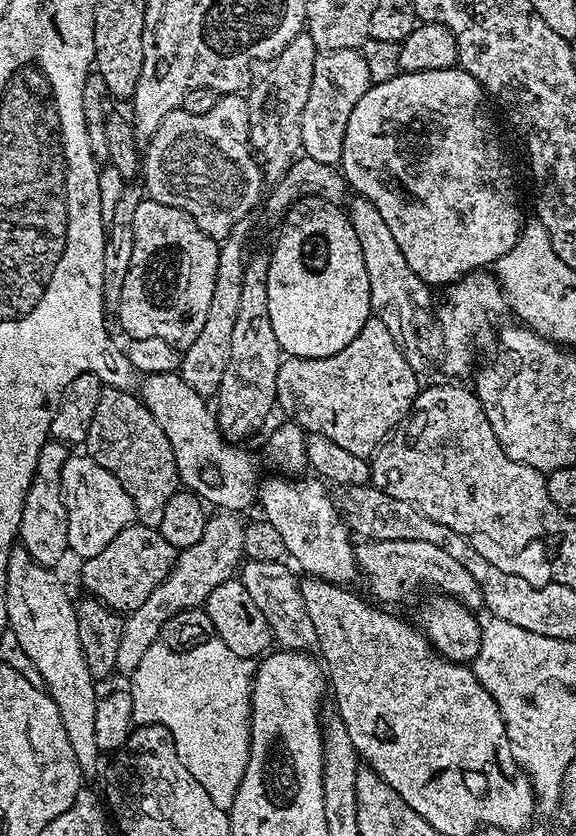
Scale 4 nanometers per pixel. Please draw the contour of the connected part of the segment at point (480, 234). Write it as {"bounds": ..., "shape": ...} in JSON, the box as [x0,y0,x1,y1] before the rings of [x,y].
{"bounds":[338,66,526,286],"shape":[[[459,66],[446,70],[401,72],[400,75],[390,78],[390,82],[372,84],[354,106],[346,125],[345,142],[342,144],[342,156],[338,167],[344,173],[349,189],[357,197],[369,200],[371,204],[378,206],[378,214],[382,214],[394,242],[398,242],[398,250],[402,250],[403,256],[406,257],[406,266],[410,266],[410,270],[424,286],[455,284],[469,272],[478,272],[495,265],[496,260],[502,258],[502,254],[506,254],[506,250],[510,250],[514,242],[518,242],[520,231],[524,229],[526,213],[520,209],[520,192],[516,189],[516,176],[508,165],[508,156],[500,145],[500,136],[496,133],[487,110],[484,109],[484,100],[486,101],[486,93],[483,86]]]}

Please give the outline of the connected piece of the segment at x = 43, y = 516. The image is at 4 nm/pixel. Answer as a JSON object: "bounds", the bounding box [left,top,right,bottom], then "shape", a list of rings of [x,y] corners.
{"bounds":[19,439,70,569],"shape":[[[49,439],[48,443],[42,446],[42,454],[38,454],[38,466],[34,470],[26,502],[22,506],[19,543],[36,562],[51,569],[55,569],[56,563],[70,552],[68,515],[62,494],[62,468],[66,466],[69,455],[69,445],[59,444],[57,440]]]}

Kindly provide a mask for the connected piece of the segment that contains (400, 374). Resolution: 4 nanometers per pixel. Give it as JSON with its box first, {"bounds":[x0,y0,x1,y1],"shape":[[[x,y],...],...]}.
{"bounds":[276,318,422,458],"shape":[[[370,318],[362,326],[358,338],[354,338],[346,350],[338,350],[338,354],[326,358],[284,358],[278,366],[276,398],[279,411],[284,411],[288,415],[285,417],[305,433],[322,434],[330,438],[330,442],[342,446],[342,450],[368,458],[391,436],[412,408],[422,387],[421,381],[416,380],[419,380],[418,374],[410,362],[406,362],[398,342],[394,342],[394,334],[386,330],[381,320]]]}

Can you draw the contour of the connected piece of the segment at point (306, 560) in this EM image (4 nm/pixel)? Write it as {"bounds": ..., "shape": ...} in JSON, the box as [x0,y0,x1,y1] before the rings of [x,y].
{"bounds":[258,474,358,586],"shape":[[[280,474],[272,476],[265,484],[263,481],[259,485],[258,504],[259,507],[264,507],[264,512],[262,512],[263,519],[268,520],[270,526],[274,526],[274,530],[278,530],[278,534],[282,534],[282,542],[286,542],[288,556],[291,559],[296,559],[297,565],[295,564],[295,567],[301,573],[304,571],[304,574],[307,574],[309,577],[326,580],[330,584],[341,586],[351,585],[351,580],[354,578],[357,579],[358,576],[354,540],[349,533],[343,516],[340,514],[339,507],[334,503],[333,497],[332,500],[328,497],[327,490],[329,491],[329,489],[326,487],[325,481],[319,478],[311,478],[312,480],[285,478]]]}

